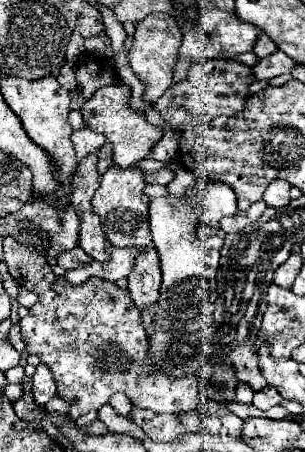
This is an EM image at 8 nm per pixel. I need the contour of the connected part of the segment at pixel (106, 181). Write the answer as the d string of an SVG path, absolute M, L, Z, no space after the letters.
M111 165L99 181L99 189L93 195L93 209L101 217L101 225L107 233L107 239L115 247L145 247L151 243L149 235L149 197L143 195L143 171L137 167L123 169Z

